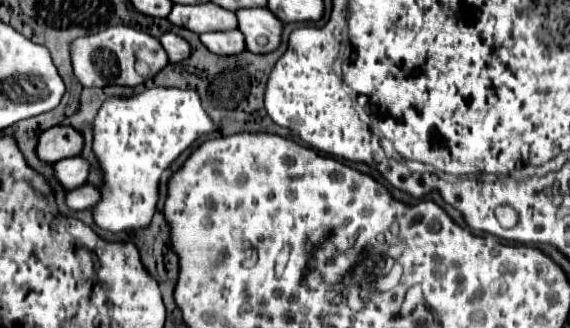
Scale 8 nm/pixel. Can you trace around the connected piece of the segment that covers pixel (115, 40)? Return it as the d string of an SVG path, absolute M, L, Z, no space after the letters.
M112 26L100 34L72 42L72 66L82 86L138 86L148 78L154 78L166 64L168 54L160 40L130 26Z

